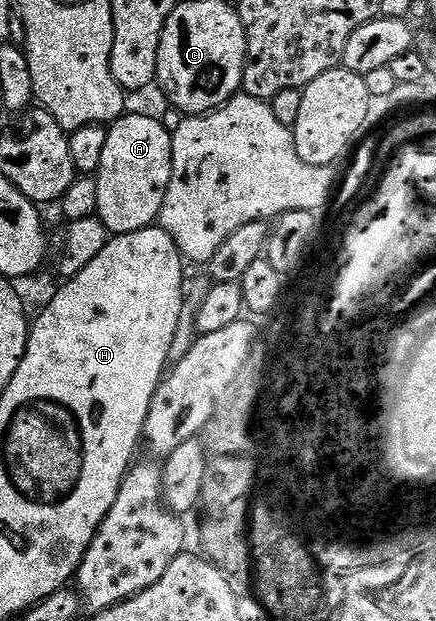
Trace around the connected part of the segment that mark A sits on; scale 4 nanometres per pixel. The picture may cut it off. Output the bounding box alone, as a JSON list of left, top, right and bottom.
[94,113,173,236]

